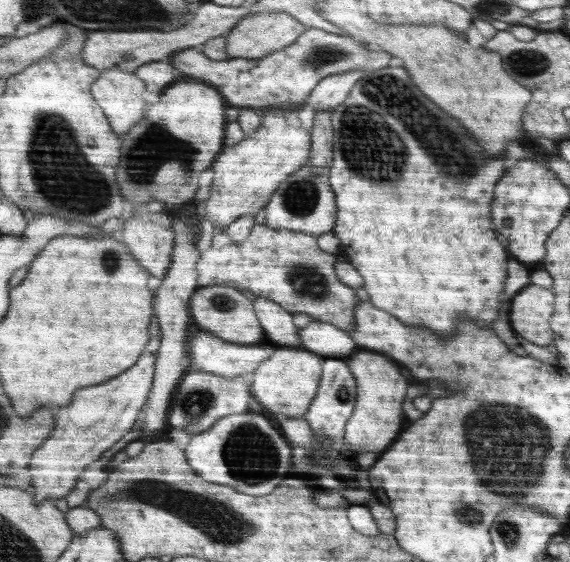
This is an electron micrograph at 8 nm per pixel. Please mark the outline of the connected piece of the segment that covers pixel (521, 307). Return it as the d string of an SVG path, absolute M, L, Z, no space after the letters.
M530 283L522 288L518 293L510 299L509 325L514 333L519 333L524 339L530 341L534 345L546 347L552 344L554 335L550 331L549 319L554 309L554 292L546 287L540 287Z

